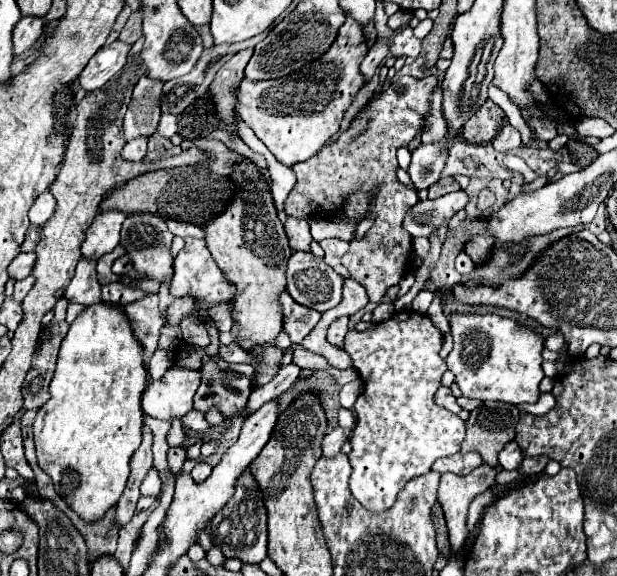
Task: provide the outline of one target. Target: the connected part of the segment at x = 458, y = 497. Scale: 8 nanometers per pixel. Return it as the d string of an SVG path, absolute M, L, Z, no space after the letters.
M482 463L478 469L474 469L468 475L454 475L444 473L440 477L440 489L438 489L438 501L444 509L448 533L450 533L450 547L452 551L460 551L468 539L468 505L470 501L495 484L496 469Z

